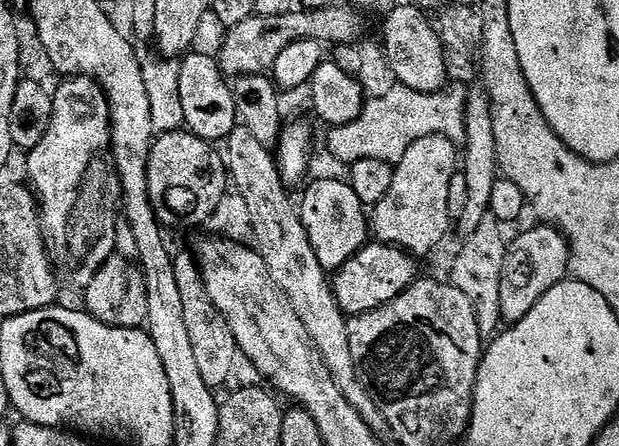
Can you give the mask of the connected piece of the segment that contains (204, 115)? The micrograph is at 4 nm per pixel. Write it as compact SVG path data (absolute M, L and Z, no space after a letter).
M196 51L187 53L181 59L179 94L184 112L184 126L193 136L209 142L221 142L238 124L236 101L231 85L220 71L217 59L212 54Z

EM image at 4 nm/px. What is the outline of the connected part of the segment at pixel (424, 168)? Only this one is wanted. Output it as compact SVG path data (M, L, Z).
M446 134L419 135L413 147L404 152L392 171L392 188L374 205L370 224L384 232L388 228L387 243L421 258L444 238L452 219L448 212L450 179L458 170L460 154Z

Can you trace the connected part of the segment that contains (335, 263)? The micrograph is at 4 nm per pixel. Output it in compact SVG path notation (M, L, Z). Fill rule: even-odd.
M313 179L310 184L304 201L298 204L300 225L308 235L310 246L321 266L325 270L335 270L369 243L370 224L366 219L366 208L348 182Z

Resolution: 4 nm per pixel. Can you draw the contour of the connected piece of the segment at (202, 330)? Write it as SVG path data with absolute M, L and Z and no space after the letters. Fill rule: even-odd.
M176 254L173 257L176 272L176 281L180 289L183 306L183 320L187 330L189 351L194 358L196 368L202 380L201 385L205 389L217 390L230 378L236 360L238 361L238 349L227 327L216 320L216 311L205 291L204 280L200 276L197 259L188 254Z

